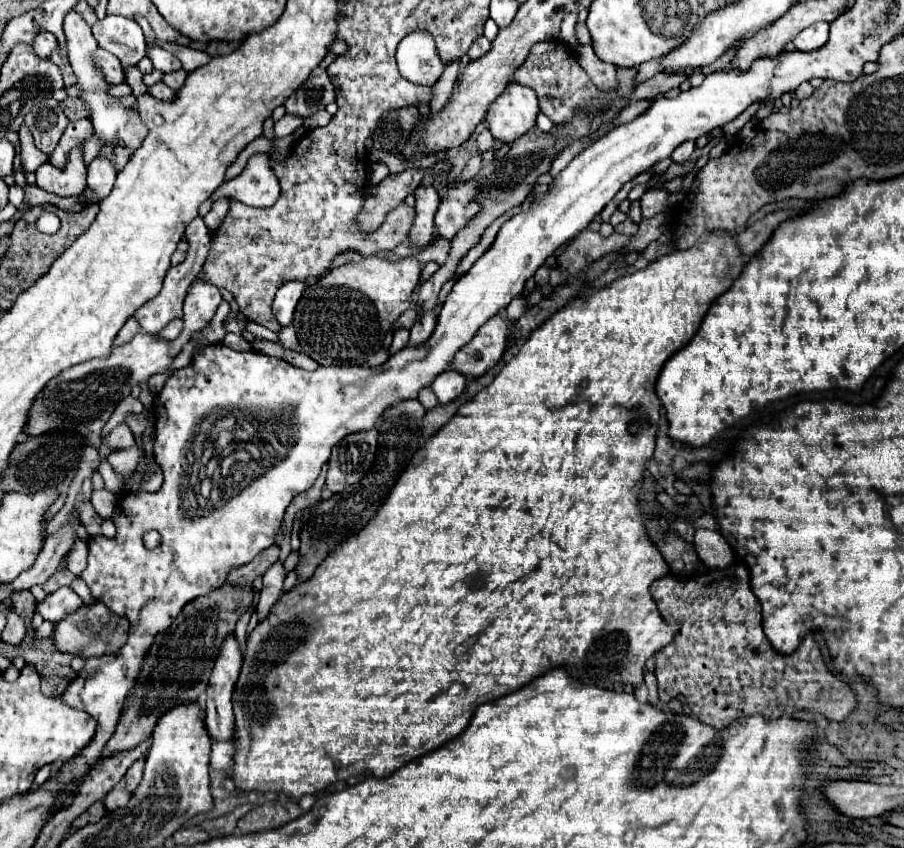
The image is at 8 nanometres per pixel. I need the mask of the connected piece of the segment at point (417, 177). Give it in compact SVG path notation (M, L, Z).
M404 170L400 174L386 176L376 186L370 186L366 190L366 208L358 216L360 228L366 232L376 230L382 224L386 212L396 208L408 194L412 194L420 186L424 174L426 170Z

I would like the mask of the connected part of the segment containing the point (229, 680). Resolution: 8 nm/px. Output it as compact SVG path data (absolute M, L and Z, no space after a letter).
M234 636L226 638L216 658L208 682L206 700L206 730L212 742L230 742L234 738L234 712L232 692L242 666L242 654Z

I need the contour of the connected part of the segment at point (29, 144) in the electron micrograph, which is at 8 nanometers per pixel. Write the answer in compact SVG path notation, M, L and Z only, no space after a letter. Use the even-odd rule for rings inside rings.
M22 126L22 130L18 132L20 134L20 160L22 160L22 168L26 172L36 172L36 168L44 162L48 162L48 156L42 154L36 146L34 146L34 140L32 140L32 134L26 126Z

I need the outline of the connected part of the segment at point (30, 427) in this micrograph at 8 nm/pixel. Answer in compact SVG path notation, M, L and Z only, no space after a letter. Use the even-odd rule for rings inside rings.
M138 332L128 344L124 346L118 346L118 348L112 348L112 354L104 360L104 358L96 358L96 360L88 360L88 362L82 362L78 366L72 366L68 370L64 370L64 374L52 378L48 382L48 386L38 394L38 398L34 400L34 406L30 410L30 416L28 416L28 424L26 424L26 430L30 436L38 436L38 434L44 434L48 430L54 430L54 428L74 428L78 430L80 434L86 434L88 438L88 444L90 446L100 446L100 432L104 428L104 424L108 422L112 410L116 408L116 404L130 396L130 390L132 386L140 384L140 382L146 382L152 374L160 374L160 372L166 372L172 368L172 352L170 352L170 340L166 338L160 338L160 336L154 336L154 334L146 334L146 332Z

